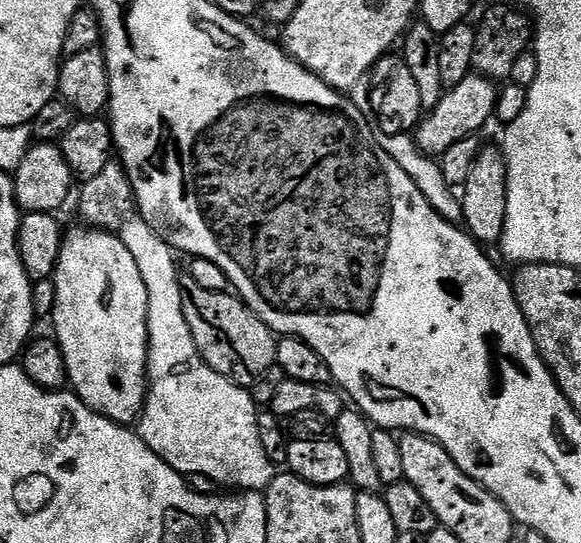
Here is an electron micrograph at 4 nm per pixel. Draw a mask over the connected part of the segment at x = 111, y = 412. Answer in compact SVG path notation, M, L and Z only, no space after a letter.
M78 226L66 233L63 237L63 249L59 254L59 261L55 266L53 283L55 285L55 304L52 306L49 323L55 327L53 339L59 343L61 354L65 358L65 370L67 371L67 382L70 391L78 396L79 401L85 406L89 406L92 412L101 414L109 418L114 424L131 426L138 421L139 413L143 407L143 401L147 398L147 287L141 278L141 270L129 254L129 246L125 246L123 236L111 230L100 230L90 226Z

